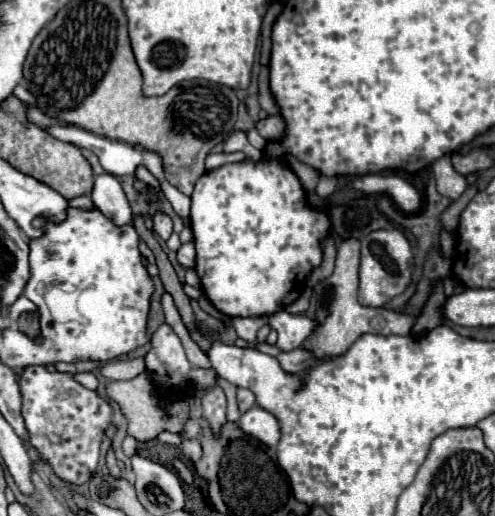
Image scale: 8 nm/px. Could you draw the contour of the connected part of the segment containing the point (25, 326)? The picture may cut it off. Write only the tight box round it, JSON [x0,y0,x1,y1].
[18,311,40,339]

